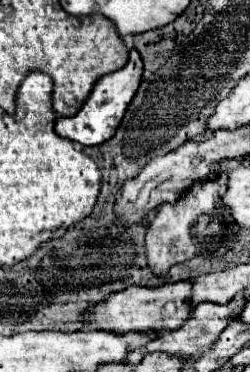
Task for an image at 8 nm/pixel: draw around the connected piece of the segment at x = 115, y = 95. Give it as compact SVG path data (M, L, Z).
M132 49L128 65L122 67L120 71L104 75L94 85L94 91L90 93L84 107L74 117L58 117L56 119L56 133L60 137L76 141L76 143L80 143L84 147L94 147L94 145L100 145L100 143L108 141L116 133L116 129L118 129L118 125L120 125L120 121L122 121L134 93L138 91L138 85L142 81L142 69L144 69L144 65L142 65L140 53L136 49Z

